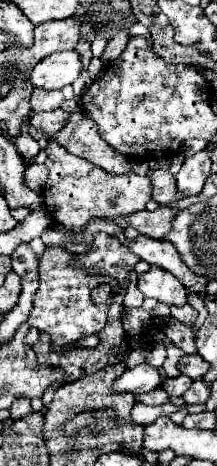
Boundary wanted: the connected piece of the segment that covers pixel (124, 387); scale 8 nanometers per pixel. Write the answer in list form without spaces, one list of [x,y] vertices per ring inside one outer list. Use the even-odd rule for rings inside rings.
[[[142,363],[142,365],[138,365],[138,367],[134,367],[134,369],[126,369],[126,371],[120,375],[120,379],[116,379],[116,381],[112,383],[112,387],[114,387],[116,393],[144,395],[144,393],[156,389],[160,381],[162,381],[162,379],[160,379],[158,369],[154,369],[154,367],[148,365],[148,363]]]

